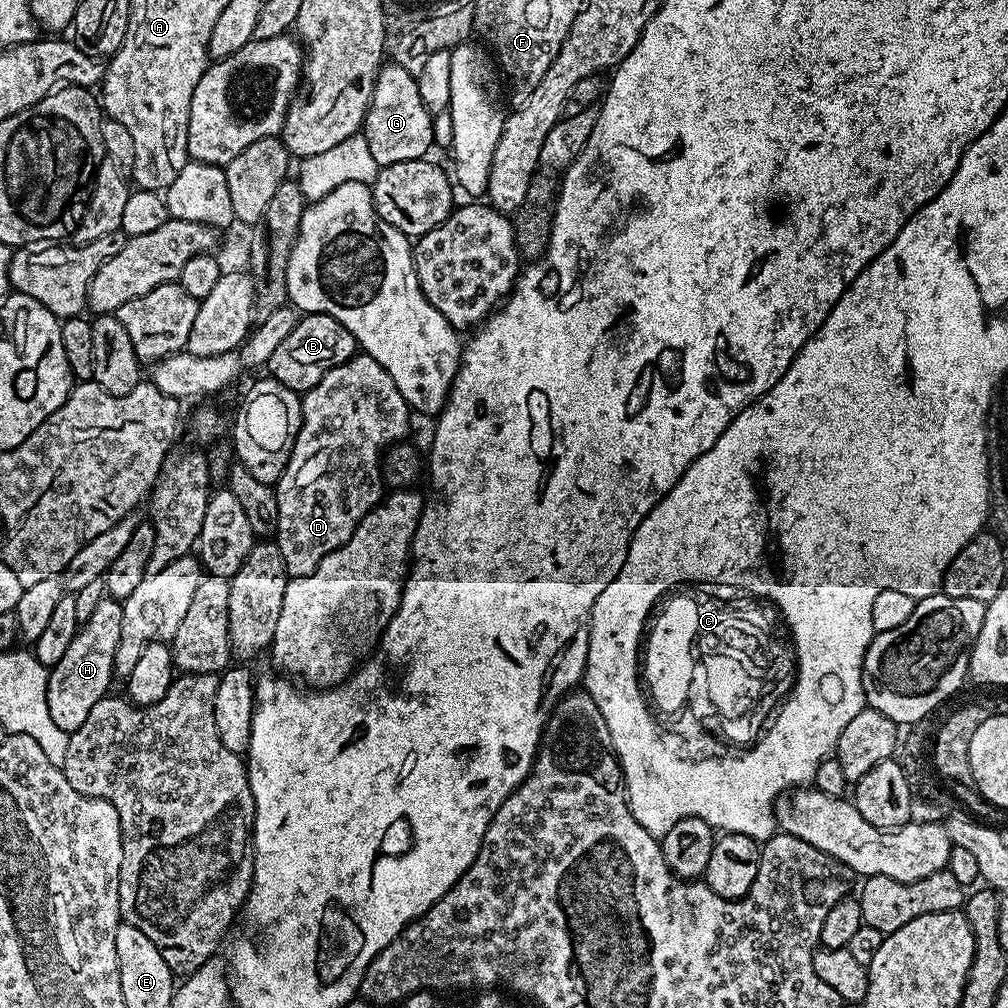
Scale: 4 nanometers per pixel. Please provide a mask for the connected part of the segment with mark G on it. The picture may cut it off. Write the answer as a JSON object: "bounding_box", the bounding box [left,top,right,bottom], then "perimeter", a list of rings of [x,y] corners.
{"bounding_box":[362,62,434,168],"perimeter":[[[395,62],[385,63],[376,75],[362,125],[362,134],[366,138],[366,146],[370,146],[374,162],[385,168],[398,162],[425,159],[429,155],[428,147],[432,148],[434,144],[432,118],[433,113],[422,102],[422,94],[418,94],[416,77]]]}

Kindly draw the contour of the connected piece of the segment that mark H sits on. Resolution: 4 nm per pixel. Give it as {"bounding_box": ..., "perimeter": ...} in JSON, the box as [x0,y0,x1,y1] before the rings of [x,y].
{"bounding_box":[46,598,123,733],"perimeter":[[[111,598],[98,602],[90,618],[82,621],[74,634],[74,642],[66,649],[66,655],[50,669],[46,686],[46,706],[50,706],[50,722],[58,730],[71,733],[86,722],[90,710],[102,697],[109,695],[108,688],[114,681],[114,650],[118,650],[118,637],[122,635],[123,603]]]}

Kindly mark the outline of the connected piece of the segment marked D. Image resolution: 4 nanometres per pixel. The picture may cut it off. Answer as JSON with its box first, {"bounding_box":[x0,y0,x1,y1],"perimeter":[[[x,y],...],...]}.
{"bounding_box":[274,354,410,577],"perimeter":[[[357,354],[351,356],[346,362],[342,362],[338,366],[334,366],[334,370],[330,370],[322,378],[322,382],[318,382],[318,386],[311,388],[309,392],[303,393],[302,403],[300,406],[300,429],[296,435],[294,442],[294,450],[288,459],[286,470],[280,479],[274,485],[276,501],[278,502],[278,510],[274,514],[276,520],[276,533],[274,539],[276,545],[282,550],[282,562],[286,566],[289,577],[305,576],[310,574],[318,566],[318,562],[322,562],[322,558],[326,558],[326,554],[330,554],[334,550],[338,550],[338,546],[342,546],[350,538],[350,534],[354,532],[360,519],[376,507],[382,499],[382,477],[380,475],[380,462],[382,453],[389,446],[403,441],[404,436],[408,432],[408,416],[410,417],[410,409],[406,398],[402,398],[402,394],[398,394],[398,386],[394,386],[394,378],[390,378],[390,374],[386,374],[386,370],[382,370],[382,366],[378,366],[378,362],[374,362],[374,358]]]}

